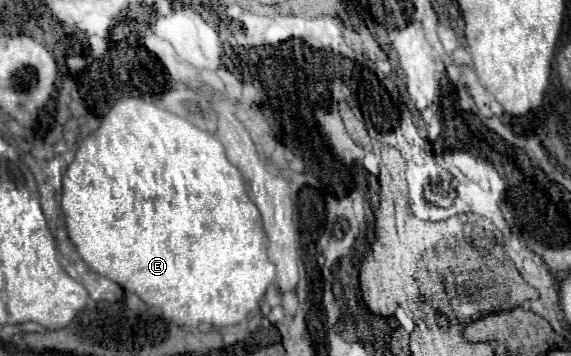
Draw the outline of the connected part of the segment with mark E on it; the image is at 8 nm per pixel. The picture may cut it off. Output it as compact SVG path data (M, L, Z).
M121 98L117 100L111 110L105 114L101 126L97 132L87 136L71 166L67 168L62 180L62 200L61 208L65 216L65 226L71 242L75 244L77 252L81 254L83 262L97 274L117 280L117 284L127 290L137 294L145 304L155 306L163 312L165 320L175 320L179 326L199 326L199 324L209 324L209 326L233 326L239 324L241 320L249 318L255 310L259 310L259 300L265 296L267 286L275 280L275 266L267 258L267 238L263 238L263 222L257 206L249 200L247 190L245 190L245 180L241 172L225 158L225 148L223 144L209 132L199 130L185 118L167 112L151 102L145 102L143 98Z

